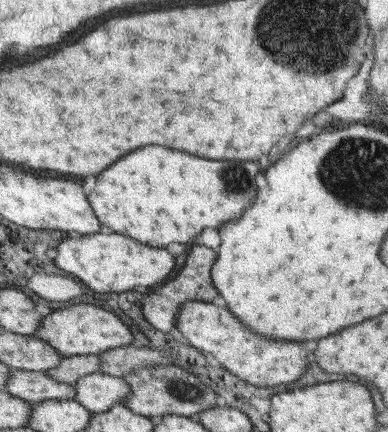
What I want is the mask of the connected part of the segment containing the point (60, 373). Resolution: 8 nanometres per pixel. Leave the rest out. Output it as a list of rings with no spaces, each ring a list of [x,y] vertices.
[[[97,355],[64,356],[63,361],[56,368],[47,370],[59,381],[74,385],[80,378],[94,372],[101,372],[101,360]]]

